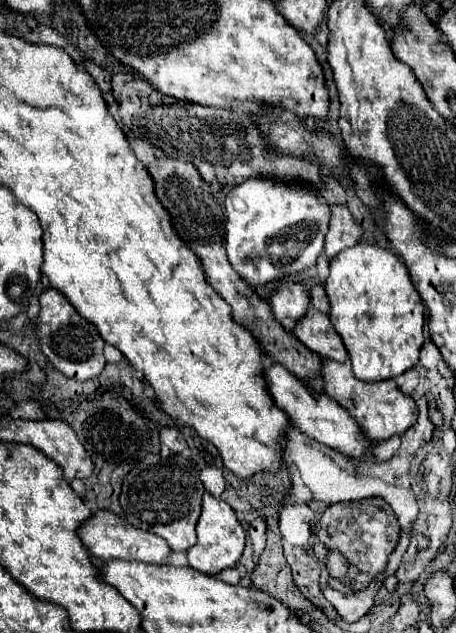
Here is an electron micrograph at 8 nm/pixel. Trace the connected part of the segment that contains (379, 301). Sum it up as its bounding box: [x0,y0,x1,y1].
[325,243,425,383]

